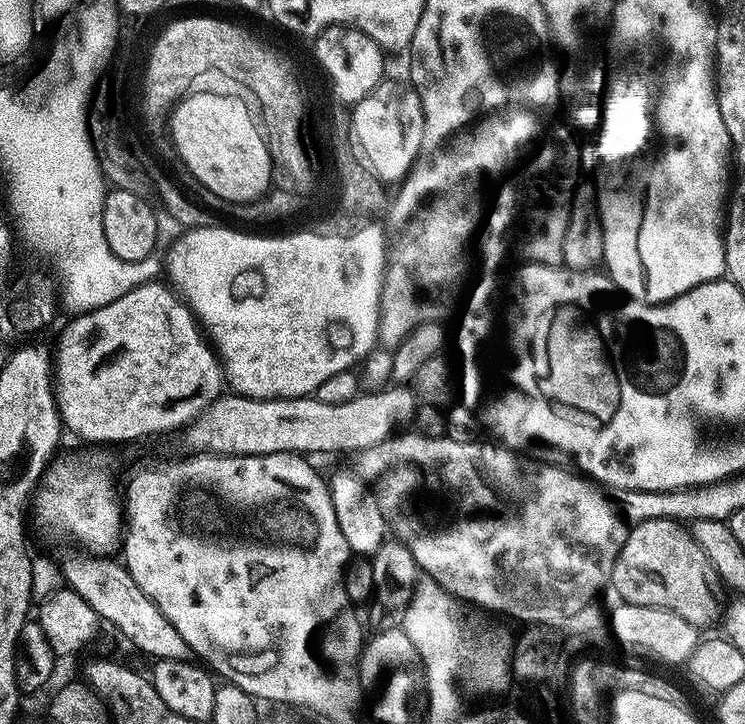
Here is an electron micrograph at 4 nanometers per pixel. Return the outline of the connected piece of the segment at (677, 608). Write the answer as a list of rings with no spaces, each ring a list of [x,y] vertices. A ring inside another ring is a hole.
[[[656,516],[652,520],[633,523],[628,529],[626,546],[622,546],[620,556],[616,559],[610,584],[617,588],[623,603],[670,610],[686,618],[686,622],[690,622],[697,630],[705,630],[704,628],[718,623],[719,620],[721,623],[720,588],[722,589],[722,581],[711,561],[708,560],[707,553],[679,519]]]

